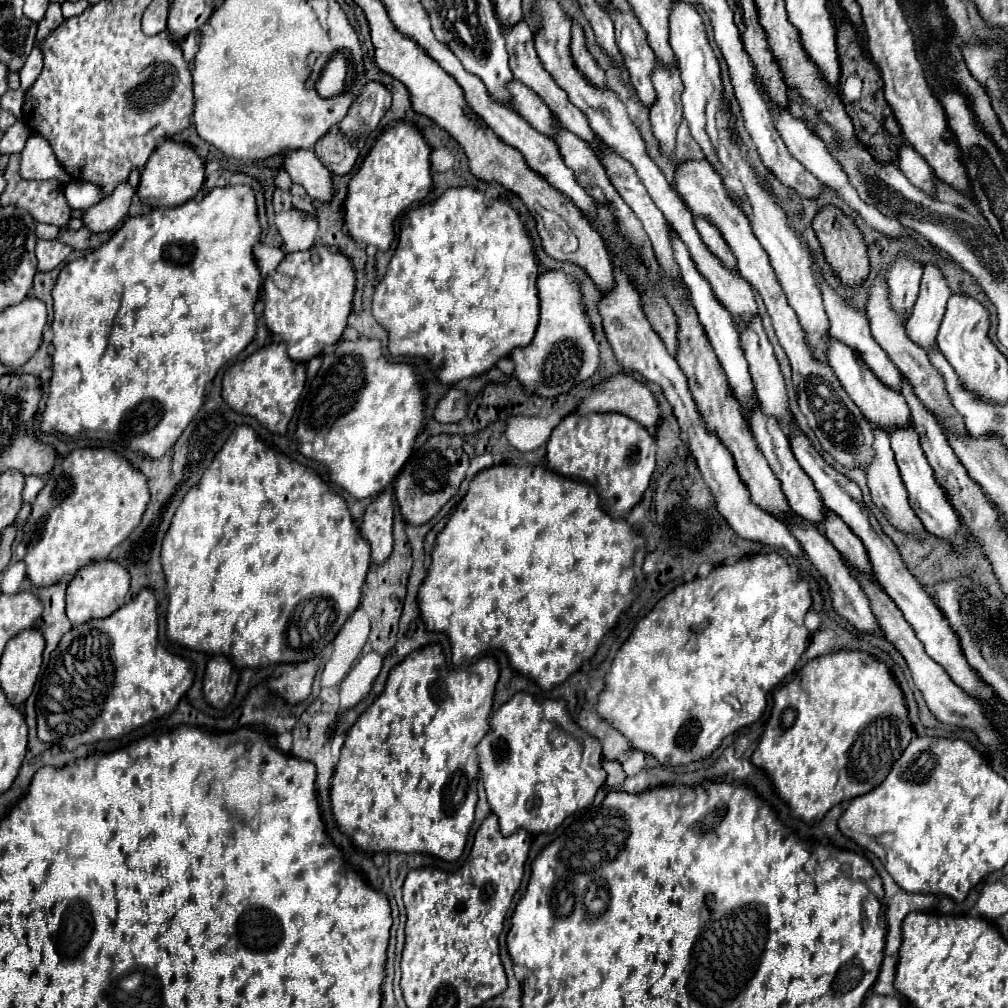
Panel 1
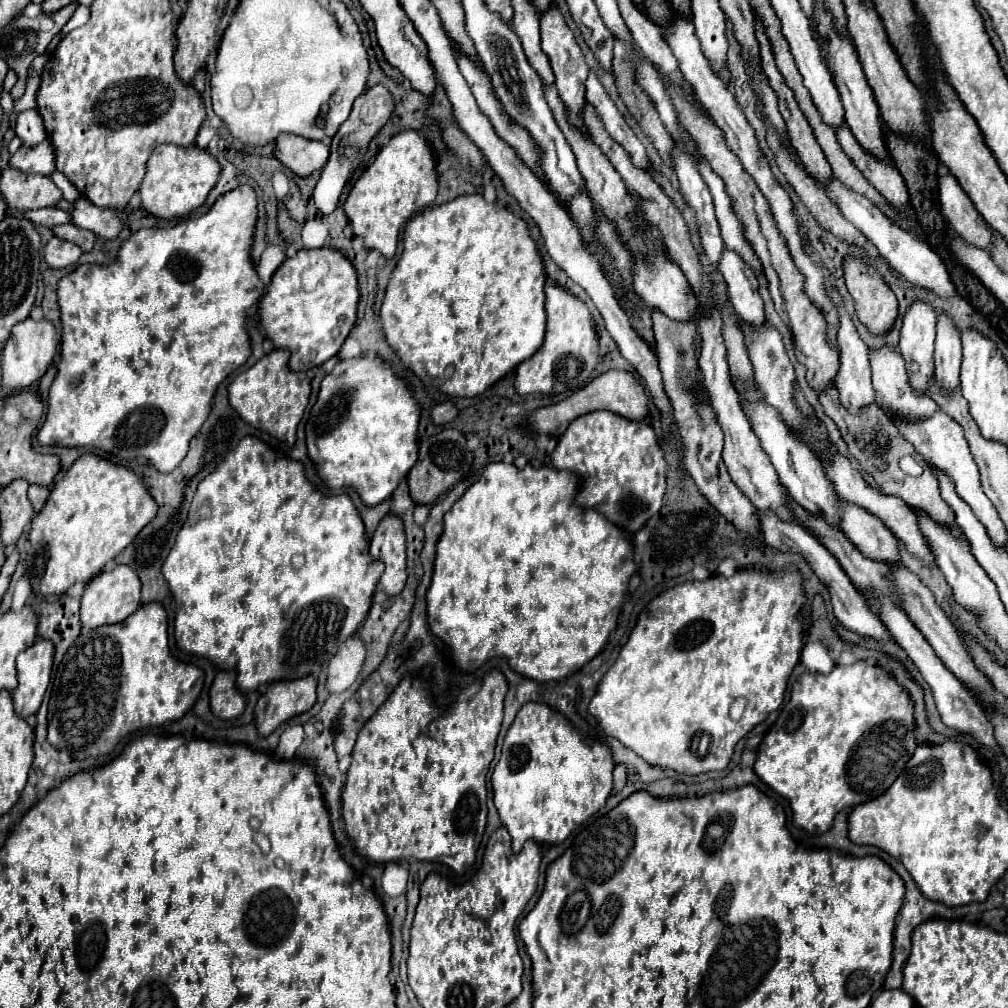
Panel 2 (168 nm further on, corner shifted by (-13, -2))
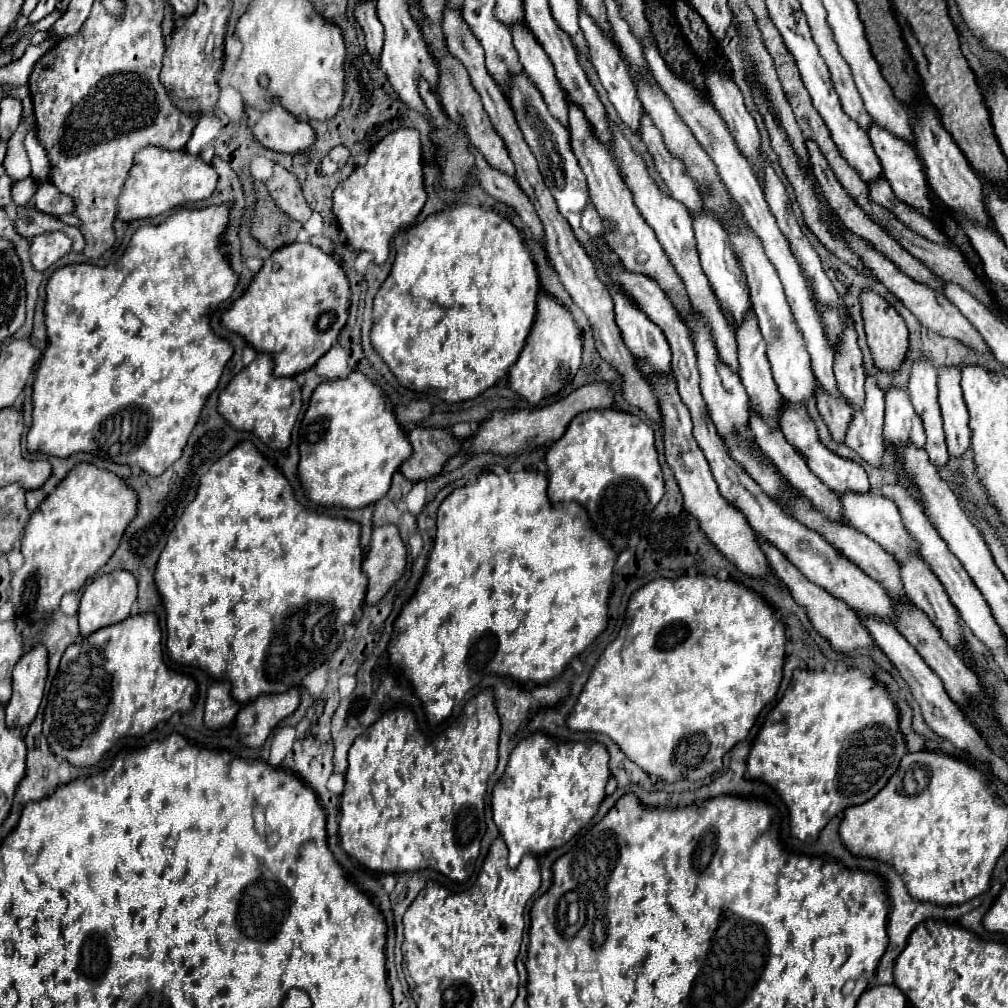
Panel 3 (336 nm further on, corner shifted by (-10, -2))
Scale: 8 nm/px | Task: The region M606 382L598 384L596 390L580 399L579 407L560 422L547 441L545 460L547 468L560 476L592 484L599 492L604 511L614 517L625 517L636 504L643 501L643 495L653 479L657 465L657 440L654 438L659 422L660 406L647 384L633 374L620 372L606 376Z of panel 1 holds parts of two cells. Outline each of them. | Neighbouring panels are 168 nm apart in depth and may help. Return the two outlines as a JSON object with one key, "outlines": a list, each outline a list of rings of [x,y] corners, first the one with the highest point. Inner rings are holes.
{"outlines":[[[[620,372],[616,375],[606,376],[606,382],[598,384],[596,390],[588,396],[584,394],[584,397],[580,399],[577,412],[581,414],[590,413],[618,413],[636,420],[637,424],[644,426],[648,432],[655,435],[656,427],[659,422],[660,406],[657,402],[655,395],[652,393],[650,384],[647,384],[638,377],[634,377],[633,374]]],[[[577,410],[561,417],[560,422],[547,441],[545,460],[547,468],[557,472],[560,476],[592,484],[599,492],[600,503],[604,511],[614,517],[625,517],[636,504],[643,501],[643,495],[653,479],[657,465],[657,440],[644,426],[636,420],[618,413],[590,413],[581,414]]]]}

